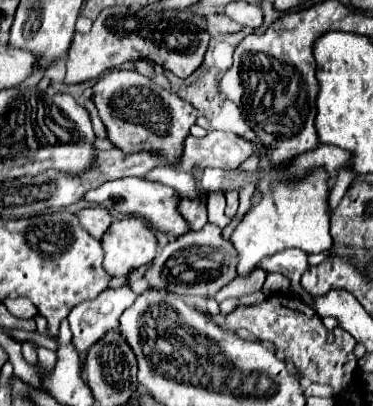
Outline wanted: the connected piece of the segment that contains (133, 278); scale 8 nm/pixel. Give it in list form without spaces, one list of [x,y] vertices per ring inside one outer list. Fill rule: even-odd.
[[[149,264],[141,266],[134,271],[132,271],[128,275],[128,280],[125,286],[128,286],[131,288],[137,295],[140,295],[141,293],[145,292],[147,289],[149,289],[149,286],[138,286],[138,283],[143,281],[143,277],[145,275],[145,271],[149,268]]]

